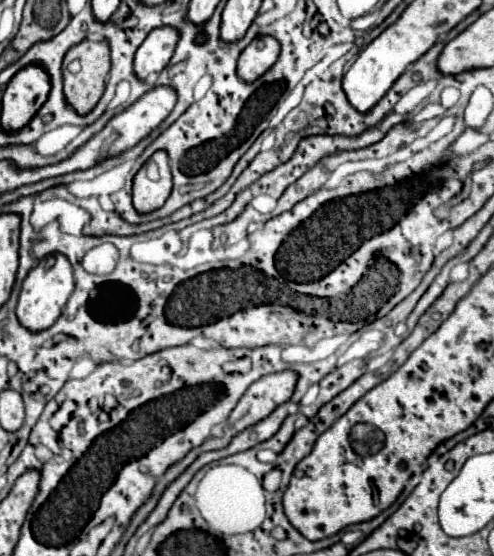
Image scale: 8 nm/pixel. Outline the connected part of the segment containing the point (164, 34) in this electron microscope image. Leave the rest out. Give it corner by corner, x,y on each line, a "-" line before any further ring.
172,27
154,29
136,51
136,57
134,57
136,77
144,81
150,73
160,73
168,65
174,53
176,41
178,41
176,29

